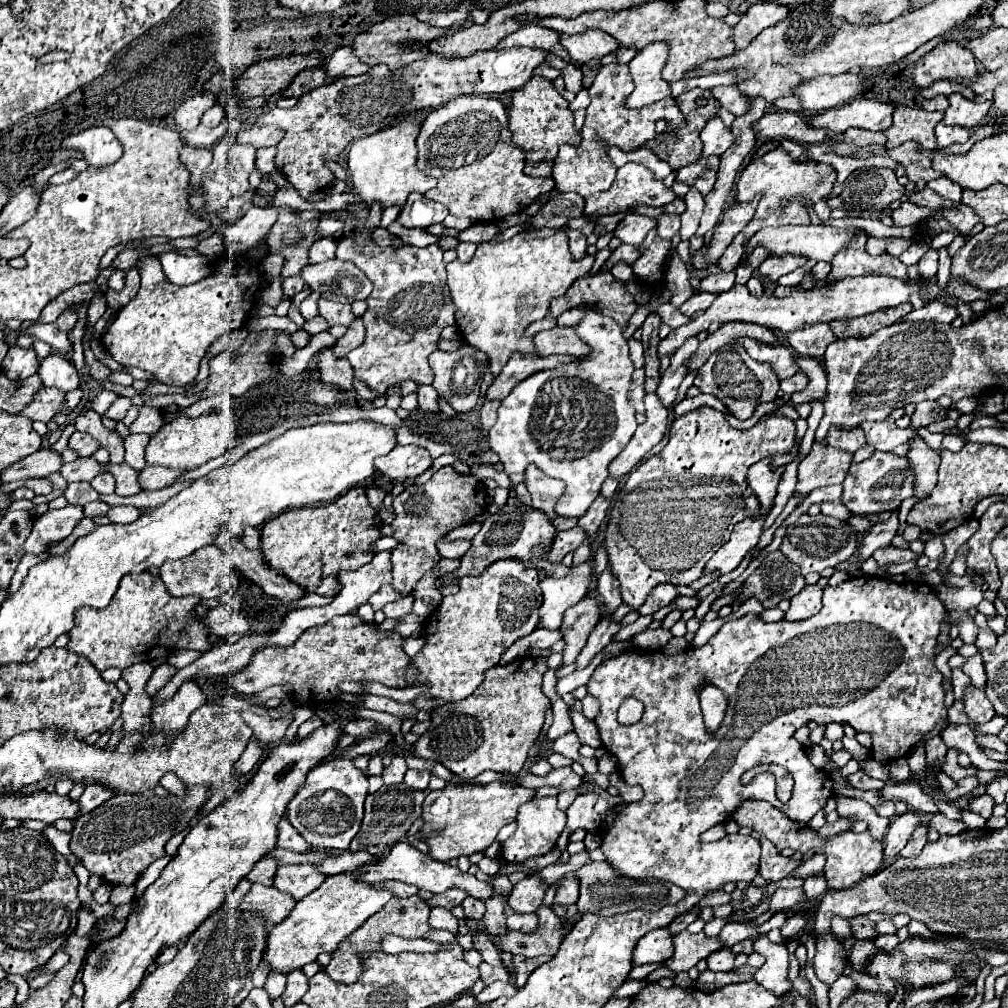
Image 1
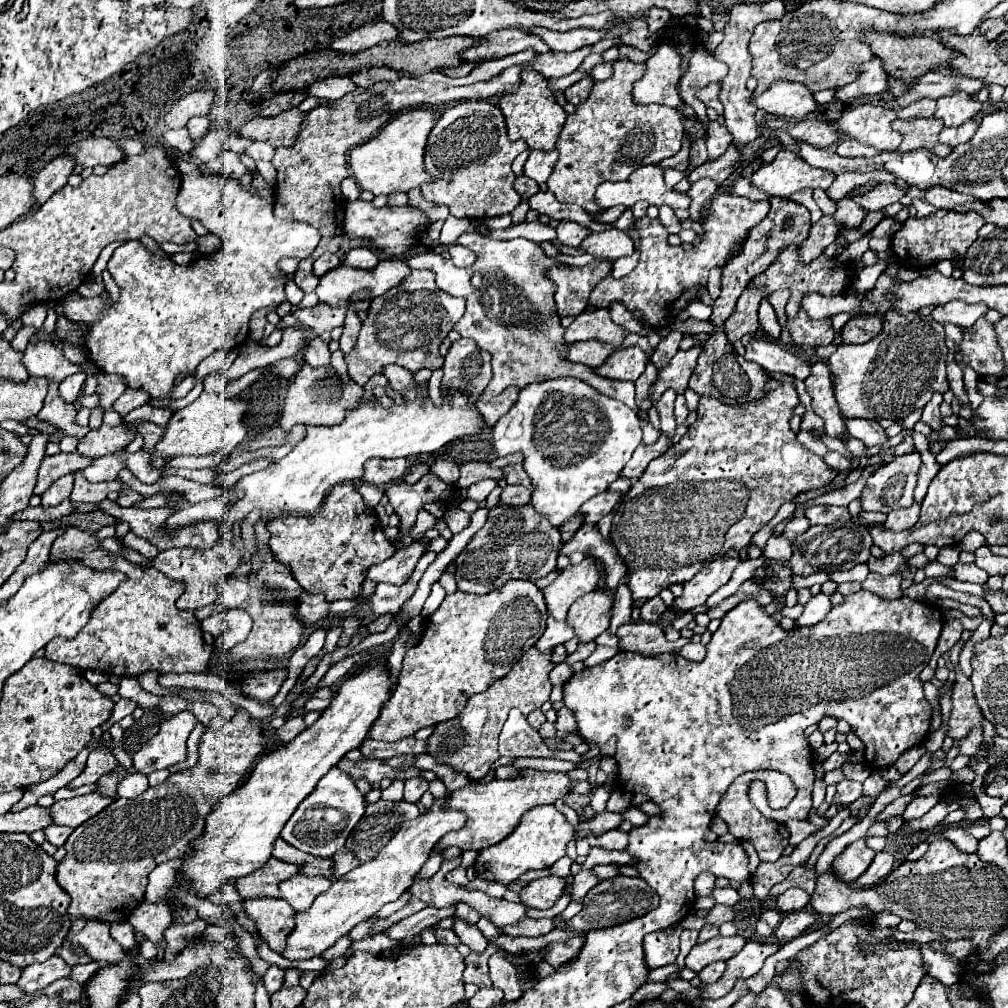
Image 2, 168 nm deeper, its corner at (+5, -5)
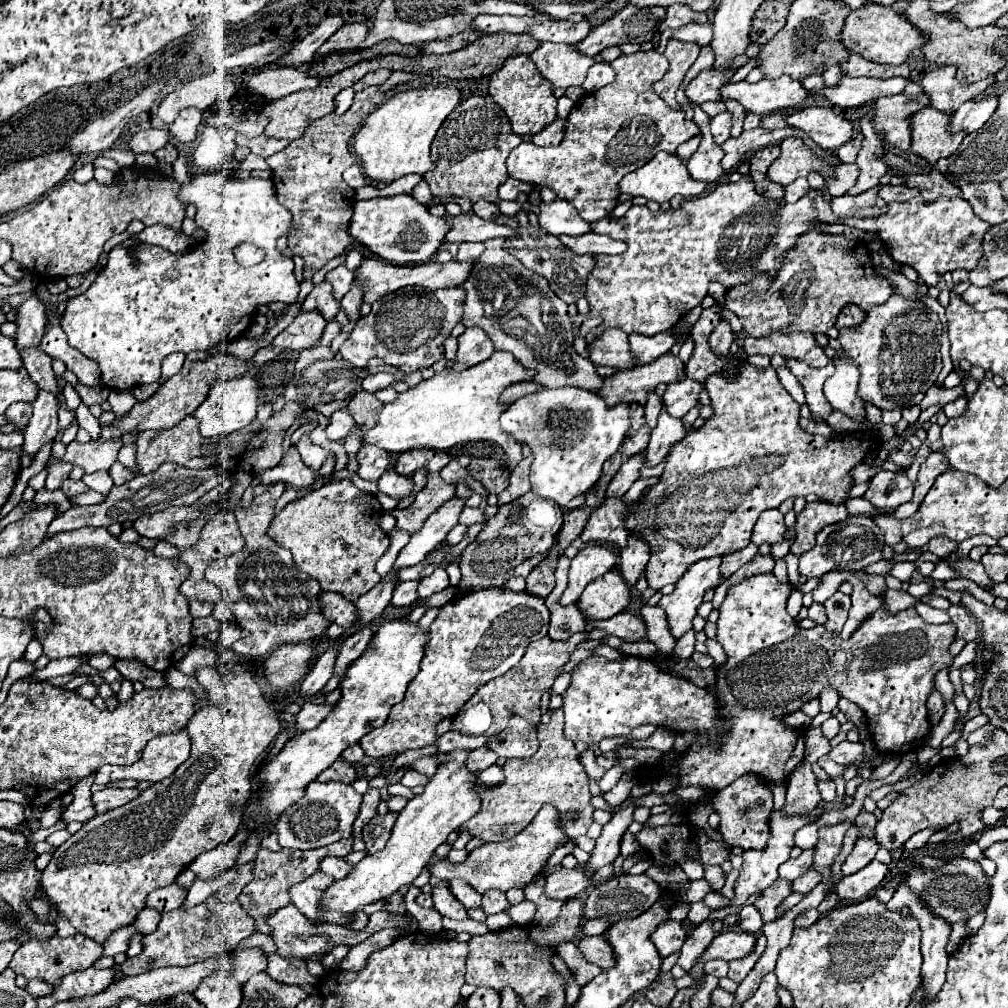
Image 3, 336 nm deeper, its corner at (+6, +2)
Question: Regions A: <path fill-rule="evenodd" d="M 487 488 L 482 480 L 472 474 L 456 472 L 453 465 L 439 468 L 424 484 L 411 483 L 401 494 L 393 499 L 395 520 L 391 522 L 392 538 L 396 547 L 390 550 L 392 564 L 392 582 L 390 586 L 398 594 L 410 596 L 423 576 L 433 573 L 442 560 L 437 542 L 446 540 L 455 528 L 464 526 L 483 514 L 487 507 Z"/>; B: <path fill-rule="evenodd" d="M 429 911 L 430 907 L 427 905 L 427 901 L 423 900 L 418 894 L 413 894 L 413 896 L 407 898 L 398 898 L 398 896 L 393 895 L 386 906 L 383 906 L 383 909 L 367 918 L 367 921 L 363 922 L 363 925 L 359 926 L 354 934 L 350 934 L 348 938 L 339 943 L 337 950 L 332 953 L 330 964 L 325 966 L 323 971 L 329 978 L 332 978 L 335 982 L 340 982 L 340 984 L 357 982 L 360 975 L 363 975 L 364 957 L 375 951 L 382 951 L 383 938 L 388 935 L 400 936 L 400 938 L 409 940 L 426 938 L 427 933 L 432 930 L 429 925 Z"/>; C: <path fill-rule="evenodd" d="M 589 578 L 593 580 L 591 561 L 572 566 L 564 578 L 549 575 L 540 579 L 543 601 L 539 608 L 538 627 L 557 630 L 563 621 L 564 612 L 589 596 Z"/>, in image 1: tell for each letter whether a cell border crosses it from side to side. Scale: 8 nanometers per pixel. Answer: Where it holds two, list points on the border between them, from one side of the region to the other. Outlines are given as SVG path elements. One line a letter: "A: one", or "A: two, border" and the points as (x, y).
A: one
B: one
C: one

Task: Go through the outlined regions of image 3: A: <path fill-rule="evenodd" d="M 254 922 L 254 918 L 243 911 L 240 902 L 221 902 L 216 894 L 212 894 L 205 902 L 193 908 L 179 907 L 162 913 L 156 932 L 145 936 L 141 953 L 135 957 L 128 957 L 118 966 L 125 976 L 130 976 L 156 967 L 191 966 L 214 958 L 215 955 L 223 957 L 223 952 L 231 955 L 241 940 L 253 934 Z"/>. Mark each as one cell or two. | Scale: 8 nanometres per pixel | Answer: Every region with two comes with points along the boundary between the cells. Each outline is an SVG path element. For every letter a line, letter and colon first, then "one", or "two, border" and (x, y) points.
A: one

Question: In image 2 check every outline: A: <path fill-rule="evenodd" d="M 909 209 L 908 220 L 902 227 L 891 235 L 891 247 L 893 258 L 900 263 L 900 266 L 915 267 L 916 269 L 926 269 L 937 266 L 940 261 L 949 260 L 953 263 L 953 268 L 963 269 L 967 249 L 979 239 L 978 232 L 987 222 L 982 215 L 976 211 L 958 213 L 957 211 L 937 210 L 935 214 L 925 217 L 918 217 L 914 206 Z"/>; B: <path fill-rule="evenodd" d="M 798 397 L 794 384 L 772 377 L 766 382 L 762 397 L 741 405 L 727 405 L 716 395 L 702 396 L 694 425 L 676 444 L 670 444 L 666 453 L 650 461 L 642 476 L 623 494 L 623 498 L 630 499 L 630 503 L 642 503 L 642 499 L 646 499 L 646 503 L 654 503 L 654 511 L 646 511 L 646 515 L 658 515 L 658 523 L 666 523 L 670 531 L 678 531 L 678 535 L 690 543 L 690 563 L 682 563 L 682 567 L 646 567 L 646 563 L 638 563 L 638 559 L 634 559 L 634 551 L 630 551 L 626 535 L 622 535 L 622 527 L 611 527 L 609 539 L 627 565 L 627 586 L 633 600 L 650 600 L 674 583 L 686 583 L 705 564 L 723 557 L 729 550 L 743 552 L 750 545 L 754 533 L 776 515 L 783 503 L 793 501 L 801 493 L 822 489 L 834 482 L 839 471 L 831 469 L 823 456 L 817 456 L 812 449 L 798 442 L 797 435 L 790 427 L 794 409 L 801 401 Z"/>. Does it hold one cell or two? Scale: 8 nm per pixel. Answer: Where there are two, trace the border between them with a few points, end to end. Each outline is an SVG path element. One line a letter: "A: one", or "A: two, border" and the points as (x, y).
A: one
B: one

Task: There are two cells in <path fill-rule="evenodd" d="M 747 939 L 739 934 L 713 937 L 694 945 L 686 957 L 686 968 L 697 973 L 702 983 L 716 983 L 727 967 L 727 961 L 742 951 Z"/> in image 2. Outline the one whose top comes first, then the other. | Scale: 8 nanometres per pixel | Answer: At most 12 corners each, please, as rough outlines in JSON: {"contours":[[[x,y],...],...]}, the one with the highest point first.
{"contours":[[[739,934],[694,945],[686,968],[700,974],[717,961],[729,961],[747,939]],[[717,961],[697,974],[702,983],[716,983],[727,962]]]}

